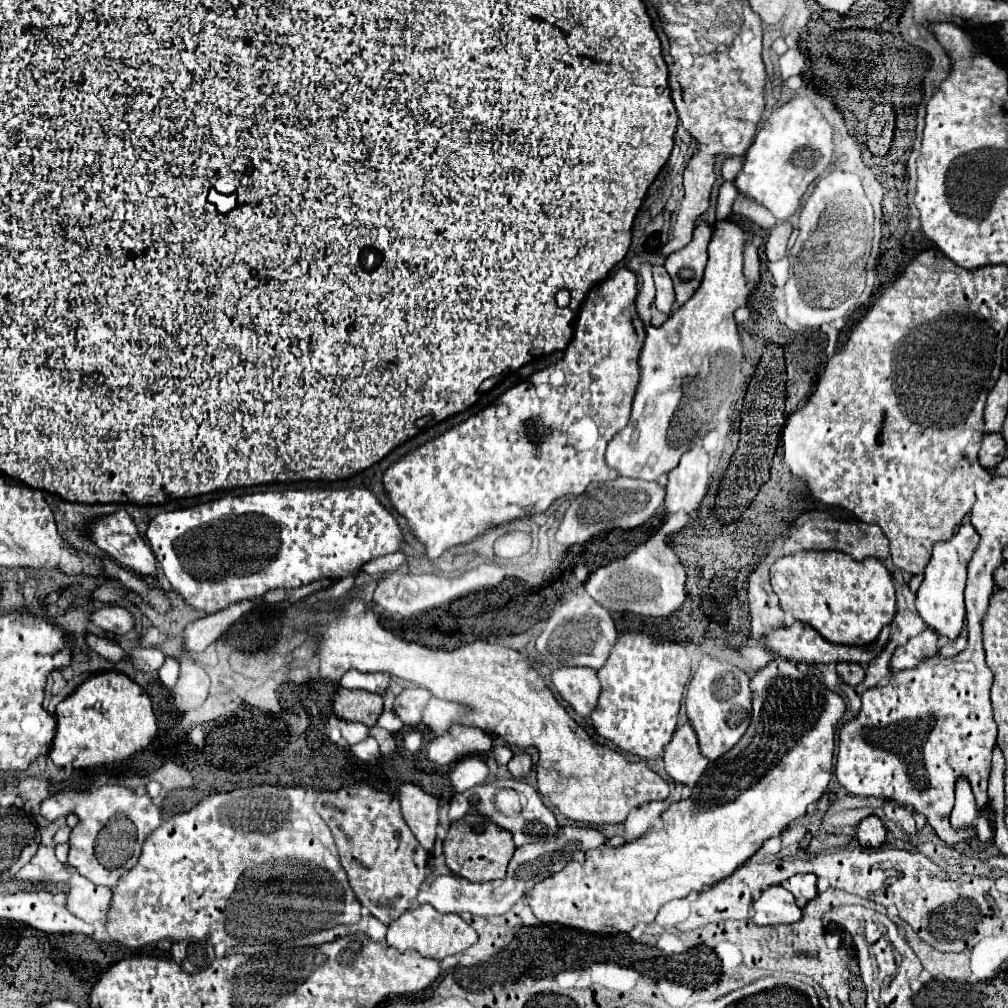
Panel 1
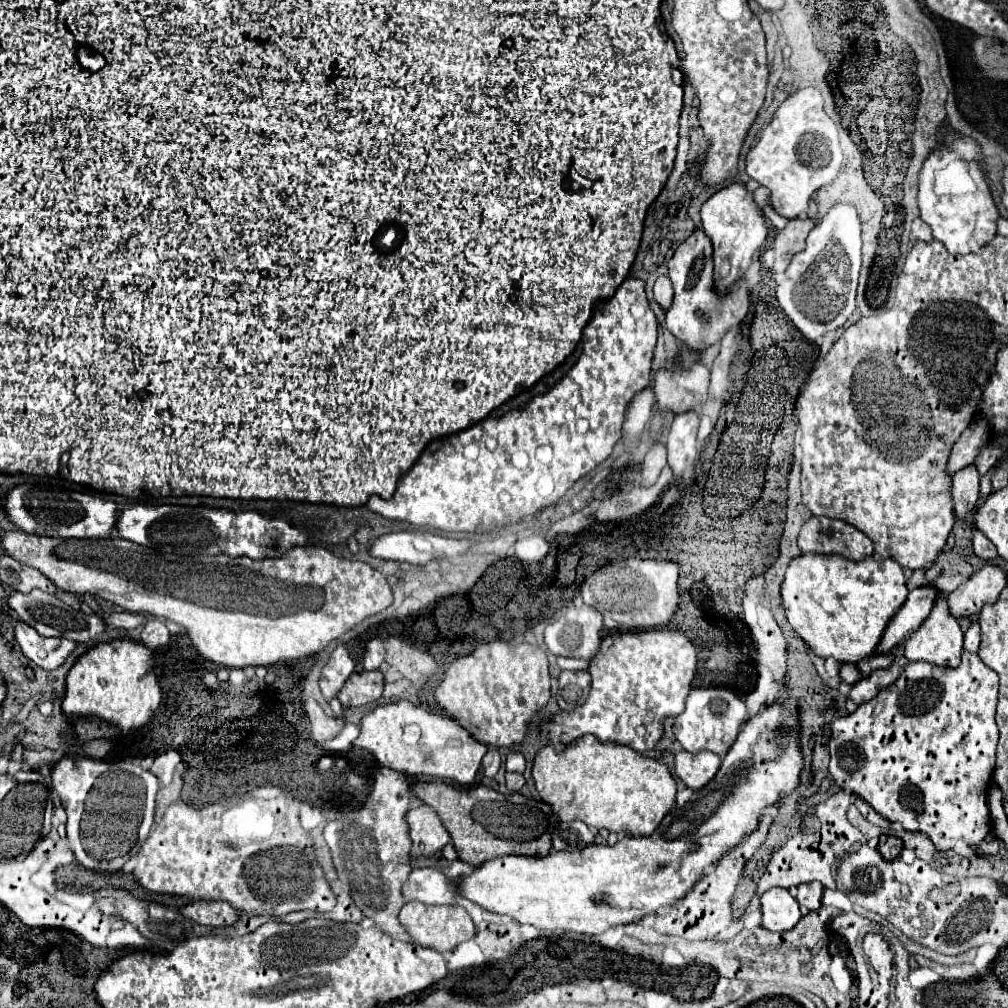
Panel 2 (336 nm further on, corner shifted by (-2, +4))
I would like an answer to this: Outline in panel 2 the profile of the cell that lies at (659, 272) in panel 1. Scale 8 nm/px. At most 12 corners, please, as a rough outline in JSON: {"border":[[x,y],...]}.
{"border":[[666,275],[654,283],[654,299],[666,313],[672,305],[672,283]]}

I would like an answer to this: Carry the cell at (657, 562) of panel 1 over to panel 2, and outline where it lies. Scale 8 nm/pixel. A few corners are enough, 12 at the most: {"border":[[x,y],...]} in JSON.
{"border":[[678,565],[600,567],[582,599],[622,631],[664,625],[678,607]]}

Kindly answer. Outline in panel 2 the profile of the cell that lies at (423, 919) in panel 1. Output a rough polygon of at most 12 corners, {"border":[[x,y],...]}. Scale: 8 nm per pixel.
{"border":[[408,901],[400,923],[438,953],[476,935],[464,907]]}

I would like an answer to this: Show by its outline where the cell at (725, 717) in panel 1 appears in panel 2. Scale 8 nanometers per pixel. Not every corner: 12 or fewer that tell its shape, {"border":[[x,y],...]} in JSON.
{"border":[[694,687],[672,729],[688,753],[726,753],[746,705]]}

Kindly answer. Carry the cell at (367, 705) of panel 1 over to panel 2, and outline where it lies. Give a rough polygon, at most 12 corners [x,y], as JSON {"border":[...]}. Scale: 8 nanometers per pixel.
{"border":[[376,671],[352,673],[338,693],[344,707],[374,703],[384,689]]}

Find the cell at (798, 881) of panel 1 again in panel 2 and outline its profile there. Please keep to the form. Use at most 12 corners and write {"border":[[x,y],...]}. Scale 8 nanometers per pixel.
{"border":[[822,883],[798,885],[798,903],[808,911],[820,909]]}

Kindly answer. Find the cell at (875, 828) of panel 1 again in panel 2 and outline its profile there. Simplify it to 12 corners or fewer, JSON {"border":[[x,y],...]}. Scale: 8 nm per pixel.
{"border":[[882,835],[878,851],[886,861],[892,861],[902,851],[898,837]]}

